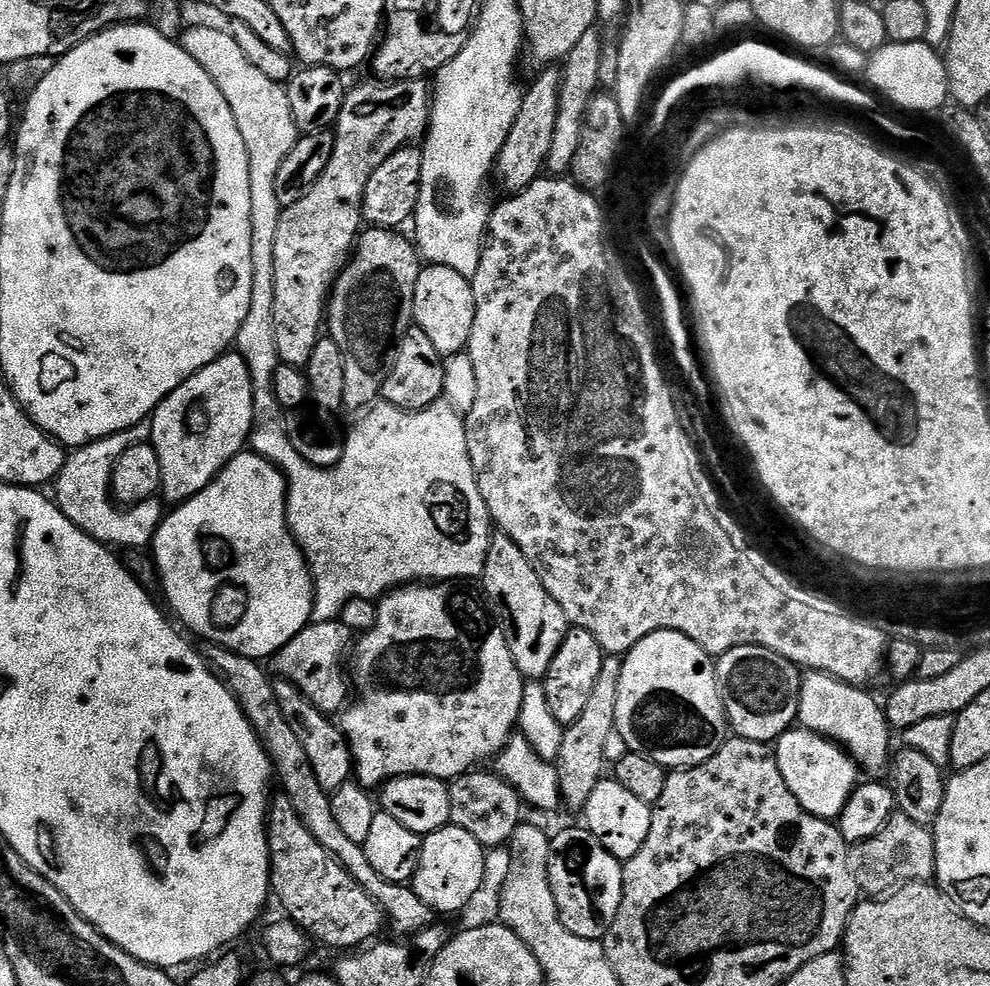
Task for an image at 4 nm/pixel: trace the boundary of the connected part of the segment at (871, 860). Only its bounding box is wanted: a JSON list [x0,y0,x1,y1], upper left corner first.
[848,810,936,898]

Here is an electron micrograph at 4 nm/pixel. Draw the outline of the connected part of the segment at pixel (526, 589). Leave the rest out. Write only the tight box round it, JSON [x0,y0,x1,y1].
[482,531,570,681]

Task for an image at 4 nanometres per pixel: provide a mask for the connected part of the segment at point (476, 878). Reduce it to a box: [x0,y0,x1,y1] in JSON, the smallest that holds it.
[410,826,486,913]

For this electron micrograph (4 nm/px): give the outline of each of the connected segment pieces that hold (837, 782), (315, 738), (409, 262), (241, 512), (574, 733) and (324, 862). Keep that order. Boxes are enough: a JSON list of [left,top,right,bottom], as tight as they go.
[[774,726,858,821],[273,679,354,794],[326,227,422,410],[150,451,312,662],[554,655,624,810],[268,794,386,950]]

